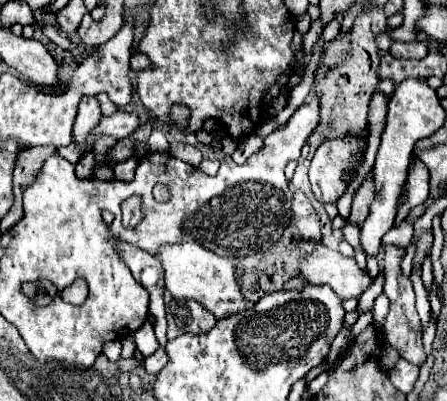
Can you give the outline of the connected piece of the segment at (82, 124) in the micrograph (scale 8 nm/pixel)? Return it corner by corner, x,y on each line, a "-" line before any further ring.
84,96
80,100
78,116
76,116
76,122
74,122
74,138
76,138
76,142
84,144
84,140
90,134
90,130
98,124
100,116
102,116
100,102
94,96

